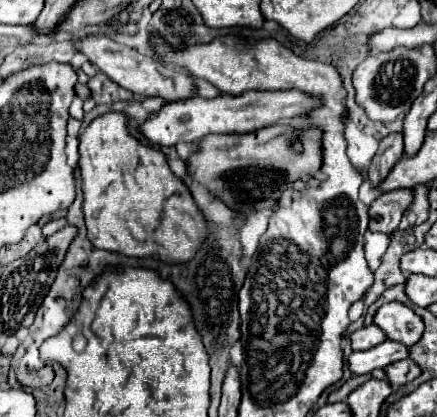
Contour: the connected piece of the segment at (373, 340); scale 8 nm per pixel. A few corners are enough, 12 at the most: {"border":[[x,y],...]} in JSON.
{"border":[[375,324],[351,334],[353,350],[369,350],[387,340]]}

